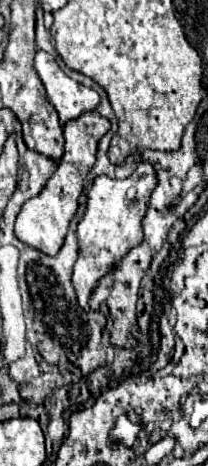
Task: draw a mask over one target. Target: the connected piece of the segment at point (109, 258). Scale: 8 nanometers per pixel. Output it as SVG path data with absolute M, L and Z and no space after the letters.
M138 163L134 173L126 179L110 179L100 175L94 179L86 193L86 213L78 223L78 261L74 265L74 289L82 309L88 309L88 297L96 287L98 279L106 275L112 265L132 247L142 243L142 219L148 209L150 193L156 185L154 167L148 163Z

